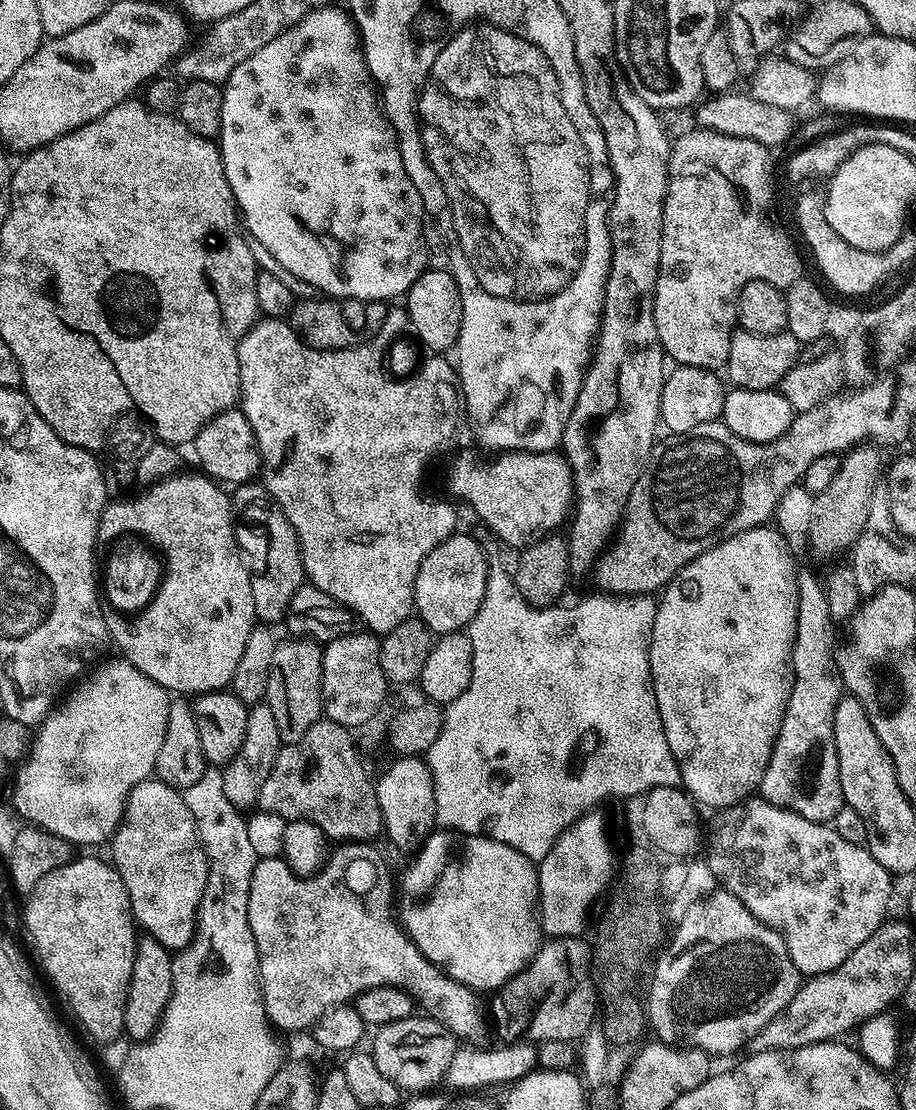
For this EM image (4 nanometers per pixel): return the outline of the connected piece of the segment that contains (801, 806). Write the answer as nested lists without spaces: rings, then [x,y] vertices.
[[[797,575],[796,637],[792,643],[792,689],[784,721],[758,792],[774,806],[823,824],[845,807],[834,746],[834,710],[845,691],[836,665],[837,625],[826,603],[821,577]]]

